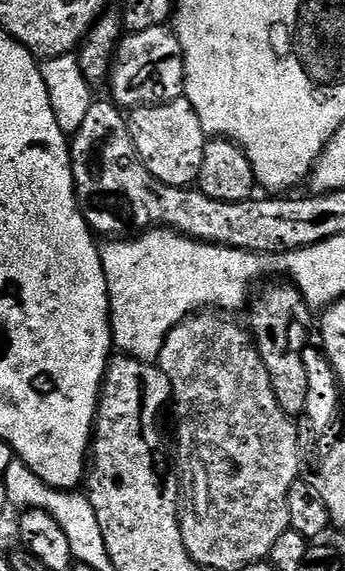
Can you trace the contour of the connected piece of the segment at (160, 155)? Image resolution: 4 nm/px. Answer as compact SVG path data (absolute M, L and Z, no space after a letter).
M188 99L171 100L168 104L153 104L151 108L136 108L130 116L130 131L132 141L136 144L137 156L146 166L146 170L154 174L154 178L158 178L169 188L182 189L187 189L199 181L204 162L206 133L195 106Z

